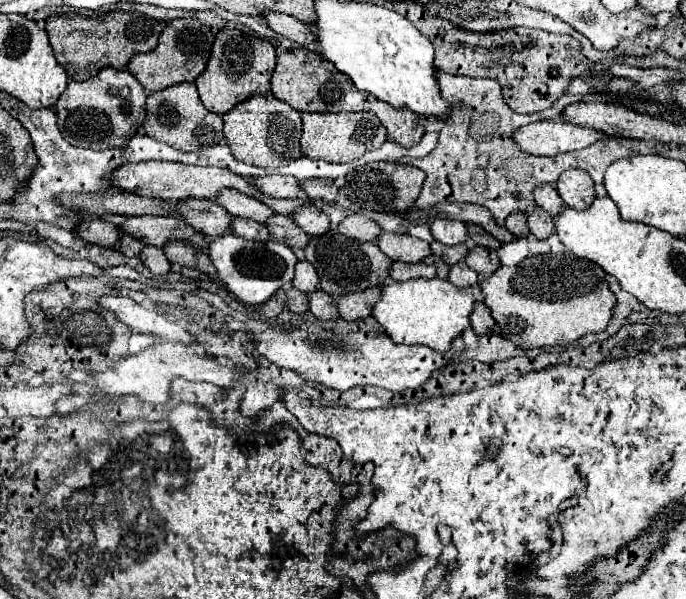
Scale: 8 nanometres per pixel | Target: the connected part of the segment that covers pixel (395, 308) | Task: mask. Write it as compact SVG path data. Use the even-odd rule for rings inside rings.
M411 279L407 283L389 283L383 287L383 297L373 309L373 317L385 333L403 345L427 345L433 351L447 353L455 337L471 327L469 315L475 299L471 287L455 287L447 279Z

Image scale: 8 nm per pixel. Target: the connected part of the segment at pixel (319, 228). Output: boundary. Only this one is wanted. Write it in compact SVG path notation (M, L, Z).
M315 205L301 207L295 215L293 221L307 233L307 235L325 235L329 231L329 217Z

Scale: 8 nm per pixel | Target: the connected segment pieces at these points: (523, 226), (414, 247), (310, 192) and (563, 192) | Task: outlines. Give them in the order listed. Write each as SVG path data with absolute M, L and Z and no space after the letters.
M523 213L509 215L509 217L507 217L507 221L505 221L505 229L507 229L509 233L513 233L517 239L521 239L521 237L529 237L527 215L523 215Z
M381 233L377 245L391 261L401 261L401 263L419 263L427 255L431 255L429 243L411 235Z
M309 179L309 181L303 181L301 183L305 195L309 199L315 199L315 201L335 201L337 199L337 193L339 189L335 187L335 183L331 179Z
M581 169L565 171L559 177L557 191L559 191L561 199L565 201L565 205L571 209L577 209L577 211L589 209L595 199L595 183L589 177L589 173L581 171Z

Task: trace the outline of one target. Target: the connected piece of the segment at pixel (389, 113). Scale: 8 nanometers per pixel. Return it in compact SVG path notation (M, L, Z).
M371 99L371 111L379 117L383 127L387 129L387 135L399 143L401 147L413 147L423 137L423 127L419 123L419 117L413 115L413 111L395 111L395 107L387 107L387 103L379 103L379 99Z

